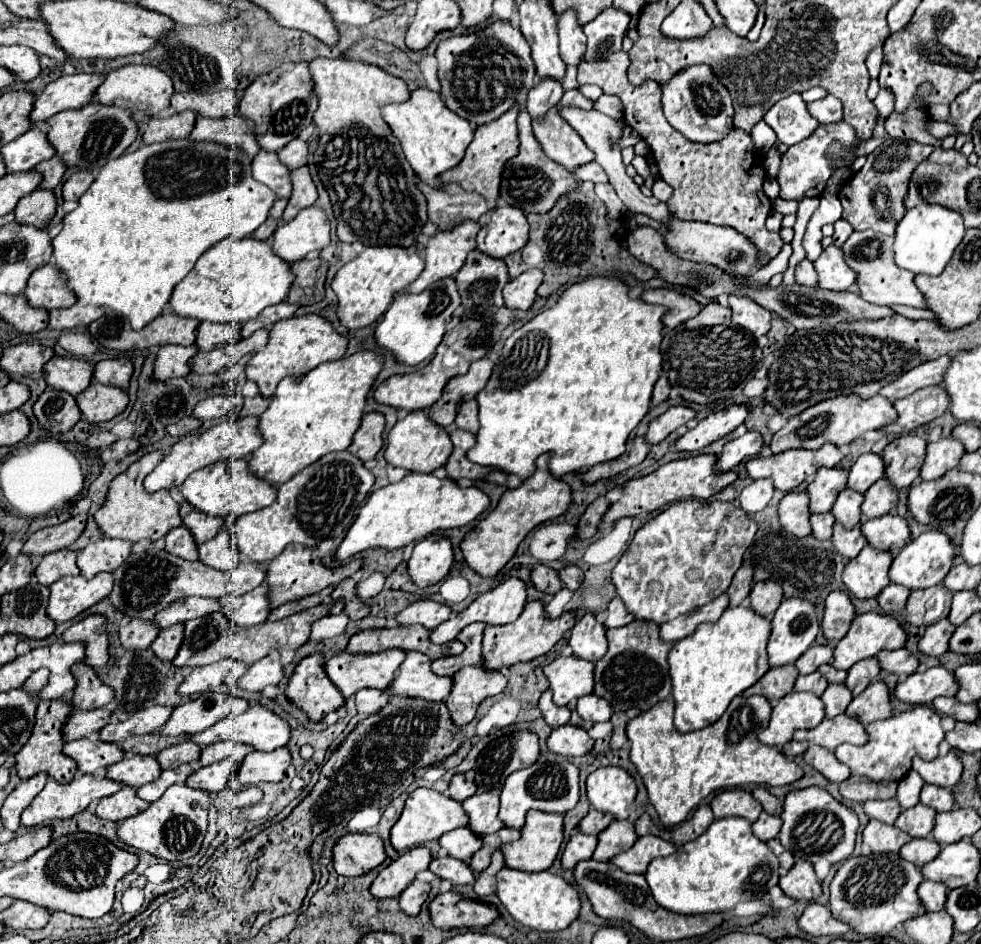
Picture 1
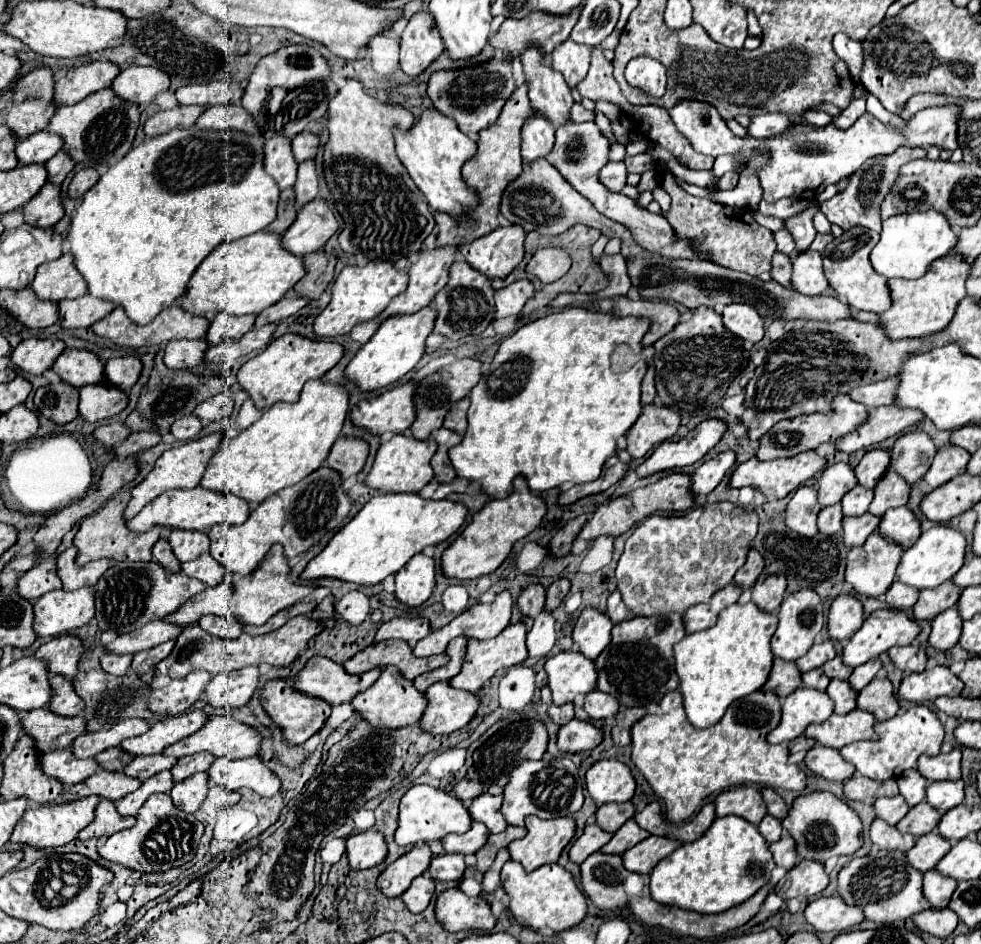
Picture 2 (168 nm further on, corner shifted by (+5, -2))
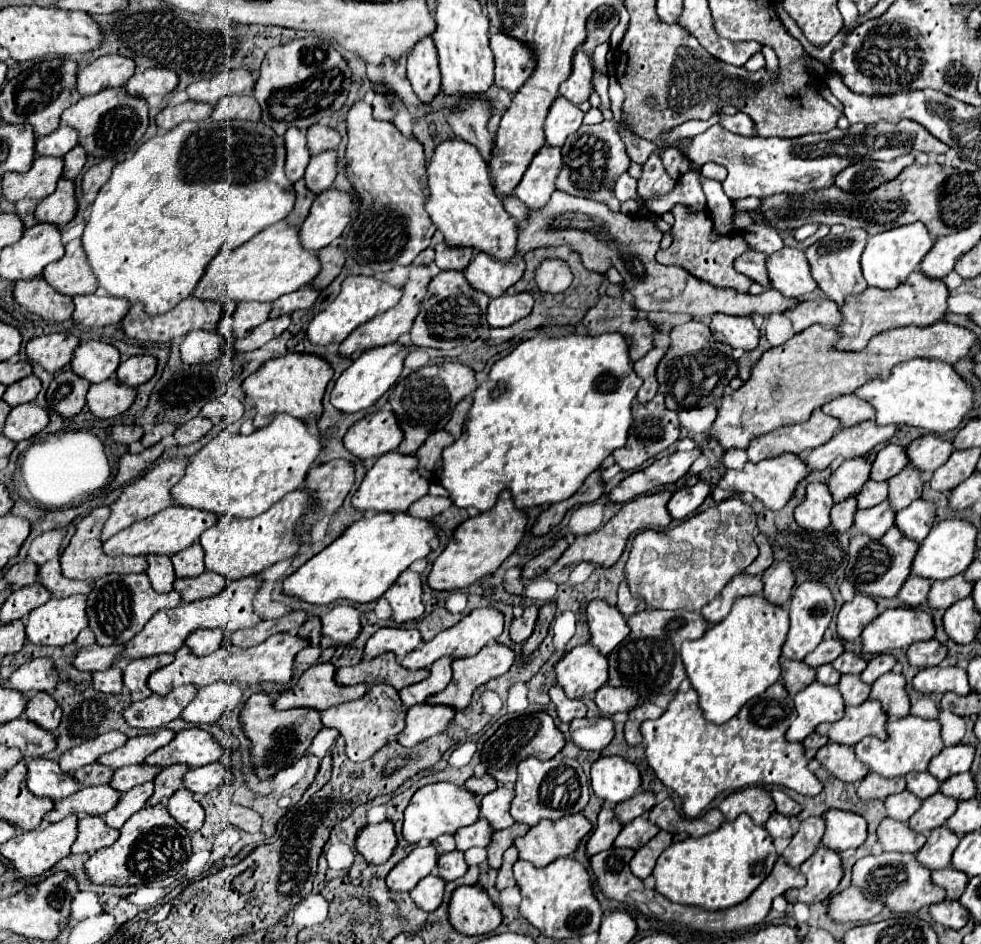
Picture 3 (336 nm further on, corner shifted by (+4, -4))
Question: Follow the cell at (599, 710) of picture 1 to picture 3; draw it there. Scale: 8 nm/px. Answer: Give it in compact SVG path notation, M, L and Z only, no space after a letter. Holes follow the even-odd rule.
M604 684L594 698L602 716L612 716L616 712L630 712L638 704L638 700L640 696L632 688L612 688L608 684Z

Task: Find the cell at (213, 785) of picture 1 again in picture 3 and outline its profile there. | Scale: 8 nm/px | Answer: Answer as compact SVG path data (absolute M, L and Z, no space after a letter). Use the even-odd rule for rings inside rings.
M182 788L176 794L172 794L172 798L168 800L166 808L168 808L170 816L174 820L178 820L178 824L182 824L182 828L186 828L188 832L196 832L204 824L204 810L194 800L190 790Z

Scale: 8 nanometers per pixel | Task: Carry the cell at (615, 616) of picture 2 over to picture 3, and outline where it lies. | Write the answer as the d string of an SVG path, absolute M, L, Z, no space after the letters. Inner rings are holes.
M626 580L620 584L620 588L618 588L618 610L624 614L624 616L630 616L630 614L636 614L636 612L640 612L640 610L644 610L646 608L646 604L638 598L638 596L634 596L632 592L630 592L630 588L628 588L628 584L626 584Z

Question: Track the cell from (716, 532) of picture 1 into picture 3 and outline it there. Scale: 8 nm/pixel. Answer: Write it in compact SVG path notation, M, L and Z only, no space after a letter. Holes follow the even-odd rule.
M728 498L724 502L718 502L716 506L710 506L704 512L676 524L676 528L644 530L634 538L632 552L626 562L626 580L630 584L630 590L638 594L650 608L680 610L688 606L688 610L698 612L704 604L712 602L722 592L722 588L730 582L730 578L734 578L750 562L754 562L754 558L758 556L754 530L756 530L756 514L740 498Z

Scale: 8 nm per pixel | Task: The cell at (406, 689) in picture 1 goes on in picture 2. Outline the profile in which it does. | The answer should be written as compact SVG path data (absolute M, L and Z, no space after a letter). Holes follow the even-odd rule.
M385 666L379 680L365 692L357 694L351 704L373 728L401 728L415 724L421 718L425 712L425 692L417 692L413 680L401 678L401 672L395 666Z

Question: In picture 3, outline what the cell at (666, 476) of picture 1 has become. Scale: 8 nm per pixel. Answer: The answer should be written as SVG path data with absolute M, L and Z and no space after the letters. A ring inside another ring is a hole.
M658 492L658 494L640 496L640 498L634 498L634 500L626 502L622 506L622 510L610 522L606 522L602 528L598 528L592 534L576 536L574 542L568 546L568 550L560 556L558 564L562 564L562 566L574 566L574 564L580 564L580 562L592 562L592 564L598 564L602 568L612 568L618 562L618 558L622 556L622 552L626 548L626 542L628 542L628 538L634 532L650 528L650 526L666 528L672 522L670 514L666 510L666 504L668 504L670 496L672 496L670 492Z

